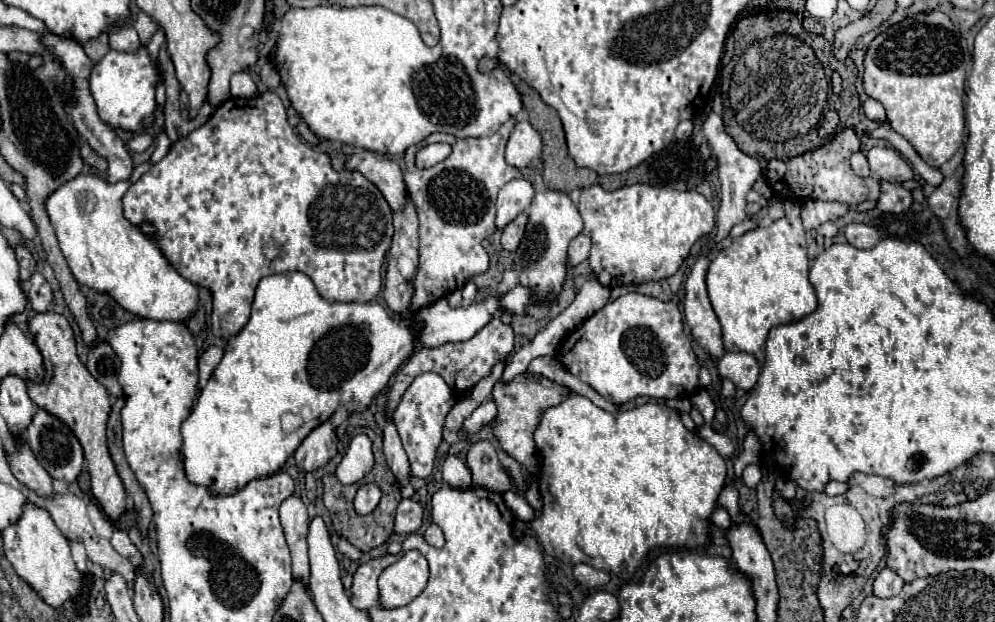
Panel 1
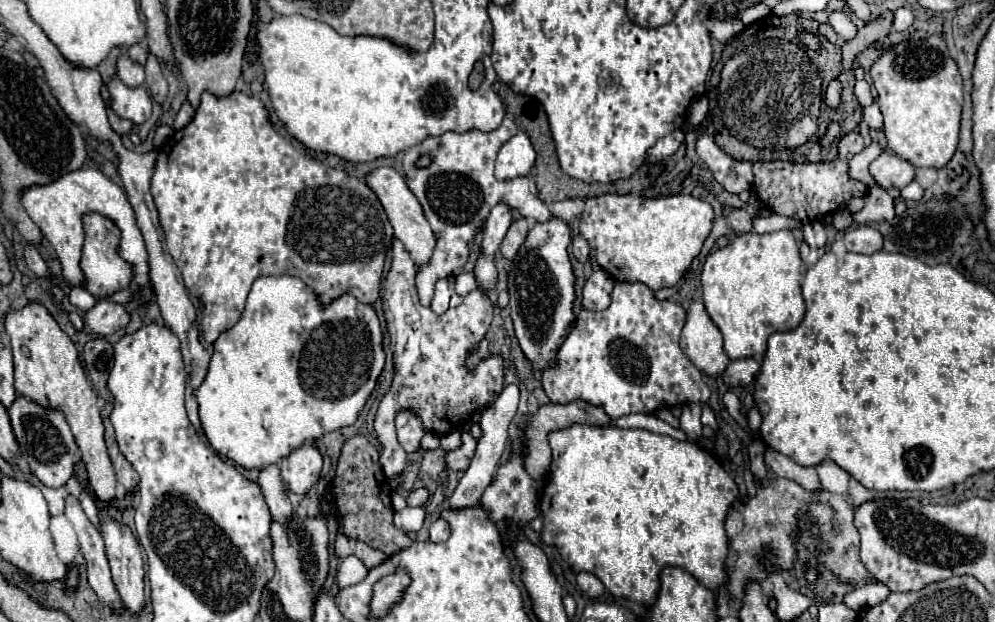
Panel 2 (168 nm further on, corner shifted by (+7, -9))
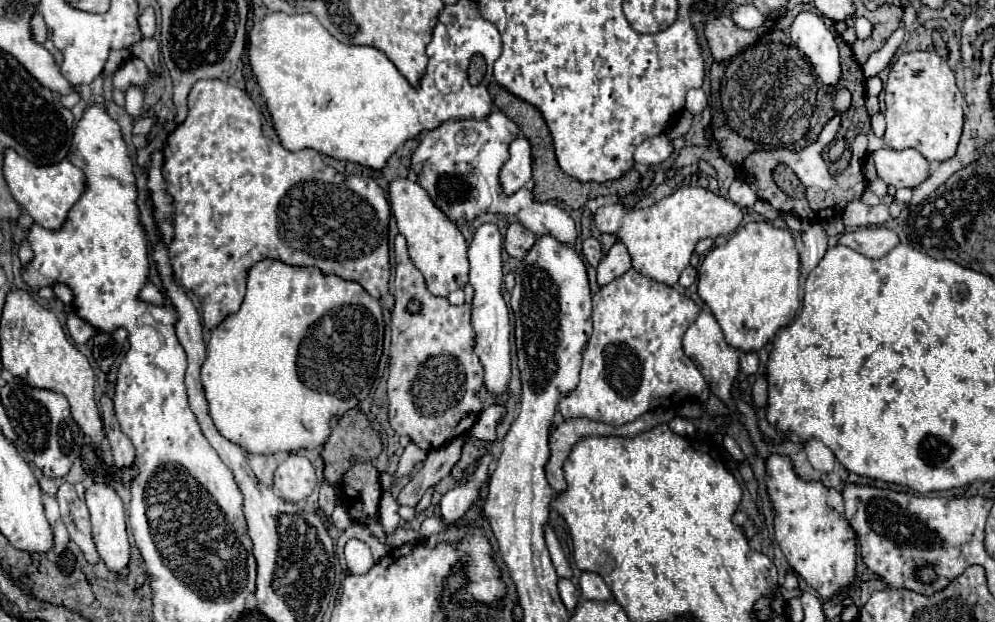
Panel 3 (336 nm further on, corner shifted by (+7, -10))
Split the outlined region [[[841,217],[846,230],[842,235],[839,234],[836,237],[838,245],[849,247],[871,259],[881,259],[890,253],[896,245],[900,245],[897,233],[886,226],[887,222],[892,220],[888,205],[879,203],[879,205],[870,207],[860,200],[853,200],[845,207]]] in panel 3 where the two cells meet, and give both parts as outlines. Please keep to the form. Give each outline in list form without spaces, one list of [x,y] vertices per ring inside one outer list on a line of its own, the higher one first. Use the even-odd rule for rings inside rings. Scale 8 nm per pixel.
[[[853,200],[851,203],[848,203],[841,217],[846,229],[886,226],[887,222],[892,220],[888,205],[879,203],[879,205],[870,207],[870,205],[866,205],[860,200]]]
[[[867,226],[846,229],[842,235],[839,234],[836,237],[836,243],[849,247],[850,249],[865,255],[865,257],[881,259],[882,257],[885,257],[887,253],[890,253],[896,245],[900,245],[900,240],[897,233],[887,226]]]

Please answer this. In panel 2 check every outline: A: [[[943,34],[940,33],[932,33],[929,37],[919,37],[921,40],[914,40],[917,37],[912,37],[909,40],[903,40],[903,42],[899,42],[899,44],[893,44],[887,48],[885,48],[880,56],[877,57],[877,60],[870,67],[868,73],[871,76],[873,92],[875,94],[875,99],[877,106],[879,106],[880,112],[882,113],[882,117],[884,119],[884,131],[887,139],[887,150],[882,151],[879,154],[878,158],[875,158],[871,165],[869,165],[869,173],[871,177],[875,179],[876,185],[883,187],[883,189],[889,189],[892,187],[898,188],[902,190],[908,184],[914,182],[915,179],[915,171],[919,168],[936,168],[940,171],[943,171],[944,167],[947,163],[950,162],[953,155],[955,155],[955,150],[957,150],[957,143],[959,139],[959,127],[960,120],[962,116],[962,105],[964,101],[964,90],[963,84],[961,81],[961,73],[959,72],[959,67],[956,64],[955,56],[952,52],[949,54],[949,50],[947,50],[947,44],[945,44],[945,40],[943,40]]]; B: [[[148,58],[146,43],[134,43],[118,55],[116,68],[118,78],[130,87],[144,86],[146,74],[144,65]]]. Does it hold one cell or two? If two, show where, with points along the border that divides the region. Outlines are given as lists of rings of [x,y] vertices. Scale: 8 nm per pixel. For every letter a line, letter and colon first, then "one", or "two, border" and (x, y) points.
A: two, border (887, 150), (889, 149), (896, 153), (916, 168)
B: two, border (124, 49), (135, 61), (139, 61), (143, 65)

